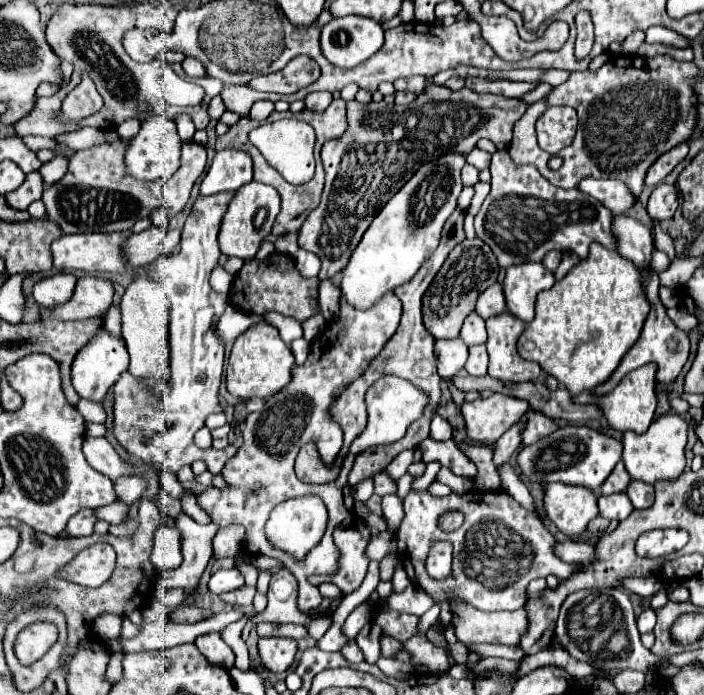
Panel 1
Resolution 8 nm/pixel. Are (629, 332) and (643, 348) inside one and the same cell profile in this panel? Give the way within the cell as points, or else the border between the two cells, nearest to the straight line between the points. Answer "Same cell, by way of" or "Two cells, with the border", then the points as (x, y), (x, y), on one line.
Two cells, with the border (612, 373), (616, 372), (618, 365), (623, 361), (624, 355), (640, 338), (640, 333), (643, 331), (644, 323), (650, 312), (650, 302), (647, 297)

